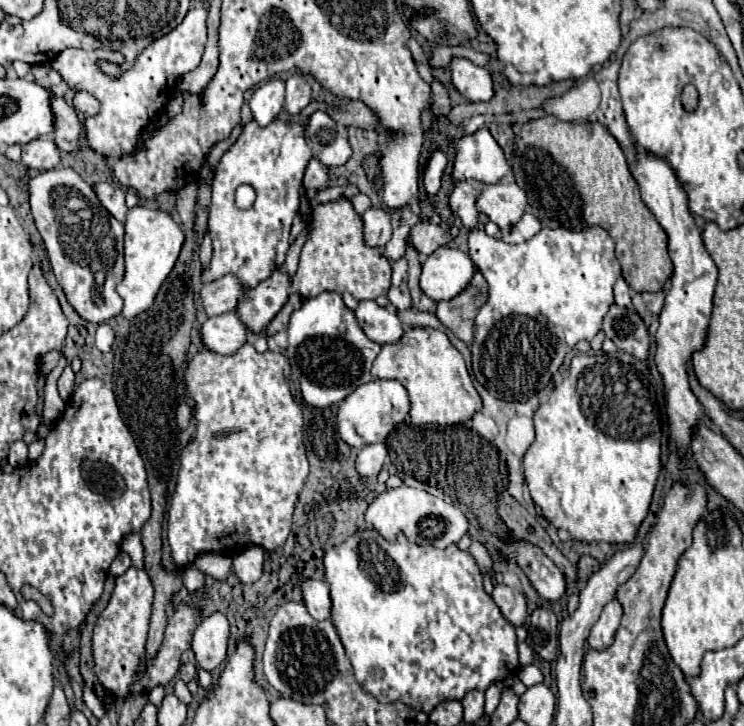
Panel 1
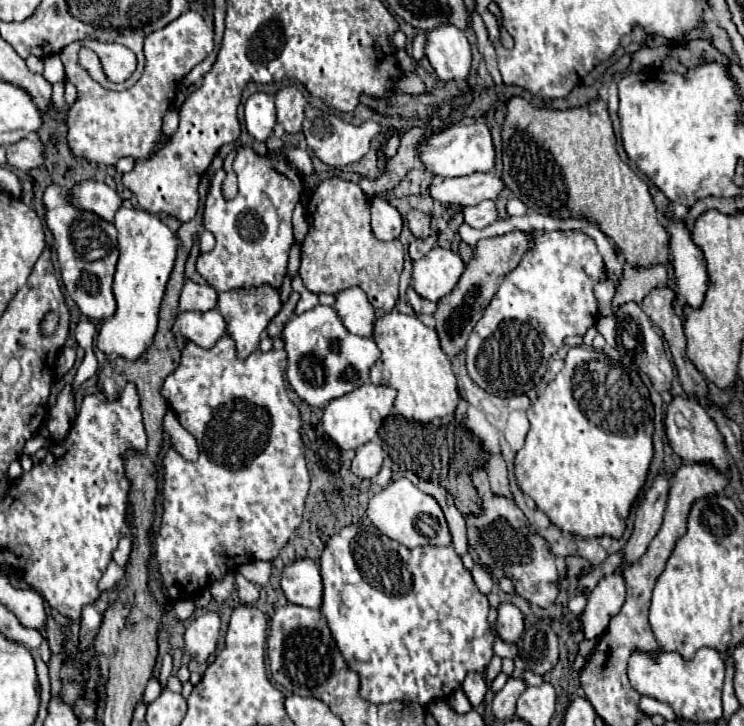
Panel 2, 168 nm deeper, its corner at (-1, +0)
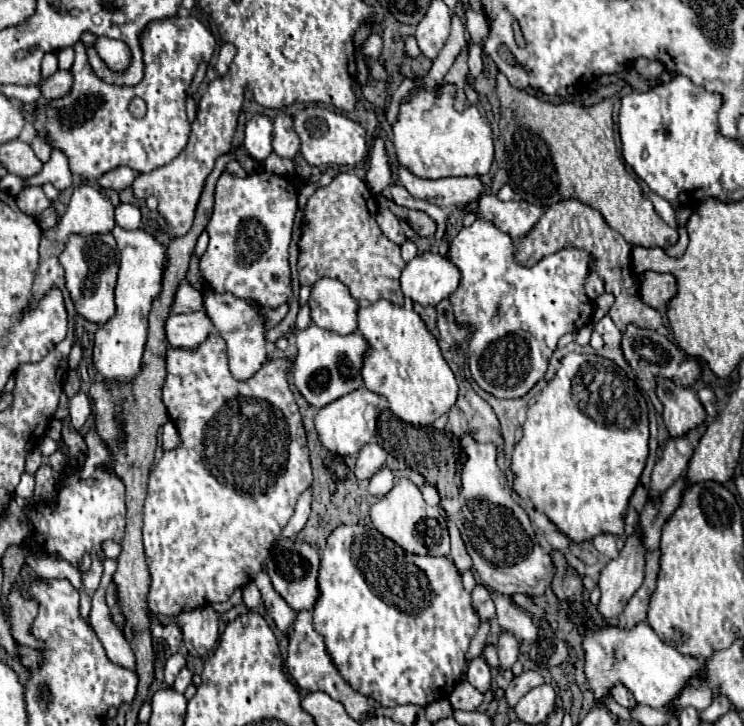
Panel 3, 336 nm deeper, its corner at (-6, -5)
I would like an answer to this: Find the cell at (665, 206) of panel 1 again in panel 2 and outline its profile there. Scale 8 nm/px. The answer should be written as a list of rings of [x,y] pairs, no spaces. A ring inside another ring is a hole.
[[[671,220],[667,224],[667,232],[671,234],[671,256],[679,282],[675,302],[679,306],[689,304],[693,308],[699,308],[707,292],[707,268],[703,252],[693,244],[683,222]]]

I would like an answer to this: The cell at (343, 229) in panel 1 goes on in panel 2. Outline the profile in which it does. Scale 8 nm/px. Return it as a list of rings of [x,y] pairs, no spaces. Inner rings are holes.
[[[337,176],[323,180],[317,190],[313,192],[311,200],[311,228],[301,244],[301,268],[299,268],[299,276],[303,280],[303,286],[311,292],[327,292],[327,294],[335,294],[339,290],[351,288],[351,286],[359,286],[371,306],[375,310],[385,310],[391,312],[397,304],[399,298],[399,276],[403,272],[403,246],[399,240],[393,242],[381,242],[373,236],[371,224],[369,224],[369,198],[367,194],[359,188],[359,184],[349,182],[349,180],[341,180]]]

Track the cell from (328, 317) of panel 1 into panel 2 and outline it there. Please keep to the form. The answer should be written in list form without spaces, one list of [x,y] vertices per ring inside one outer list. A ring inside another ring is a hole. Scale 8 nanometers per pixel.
[[[315,306],[313,310],[293,316],[283,328],[283,342],[289,356],[287,380],[291,388],[309,406],[317,408],[367,384],[369,370],[381,354],[371,338],[351,334],[331,306]]]

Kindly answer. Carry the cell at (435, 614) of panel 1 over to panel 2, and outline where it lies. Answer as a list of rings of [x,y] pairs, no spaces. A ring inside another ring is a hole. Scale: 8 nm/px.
[[[351,524],[347,528],[341,528],[341,532],[333,534],[327,544],[325,550],[319,558],[321,564],[321,578],[323,578],[323,602],[321,602],[321,616],[325,618],[333,640],[341,652],[341,656],[345,658],[347,666],[357,672],[359,676],[359,694],[363,700],[373,702],[373,704],[389,704],[393,700],[401,700],[401,702],[415,702],[421,706],[431,704],[433,700],[441,700],[447,698],[449,694],[453,694],[457,688],[461,688],[463,678],[469,672],[483,672],[489,664],[489,660],[493,658],[493,640],[495,640],[495,632],[489,630],[489,622],[487,622],[487,612],[489,612],[489,604],[487,604],[487,596],[483,596],[469,570],[463,568],[461,558],[455,554],[455,550],[451,546],[419,546],[419,548],[405,548],[401,544],[397,544],[395,540],[387,538],[385,534],[381,534],[375,526],[365,526],[365,524]]]

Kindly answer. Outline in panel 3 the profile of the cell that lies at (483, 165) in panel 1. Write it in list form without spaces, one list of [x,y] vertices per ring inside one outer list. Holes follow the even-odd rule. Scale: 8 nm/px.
[[[444,87],[442,93],[420,91],[400,107],[400,117],[394,123],[394,147],[400,165],[422,179],[486,175],[494,159],[494,143],[490,125],[480,117],[474,105],[458,113],[454,107],[454,87]]]

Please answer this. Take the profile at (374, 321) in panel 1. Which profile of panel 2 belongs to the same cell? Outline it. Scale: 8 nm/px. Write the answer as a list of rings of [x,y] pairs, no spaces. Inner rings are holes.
[[[345,288],[337,292],[333,308],[351,334],[373,336],[373,322],[377,314],[361,288]]]

